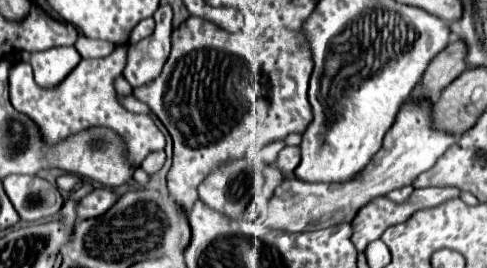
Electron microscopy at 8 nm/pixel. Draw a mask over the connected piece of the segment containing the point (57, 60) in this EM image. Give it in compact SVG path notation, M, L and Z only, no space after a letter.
M58 47L42 53L22 53L22 61L32 65L36 83L40 87L54 89L72 73L82 57L74 47Z

